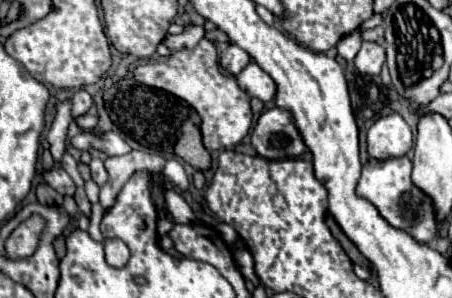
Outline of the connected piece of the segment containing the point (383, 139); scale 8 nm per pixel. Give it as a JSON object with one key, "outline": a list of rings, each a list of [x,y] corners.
{"outline":[[[388,114],[368,130],[368,154],[376,160],[404,156],[412,144],[412,130],[400,114]]]}

